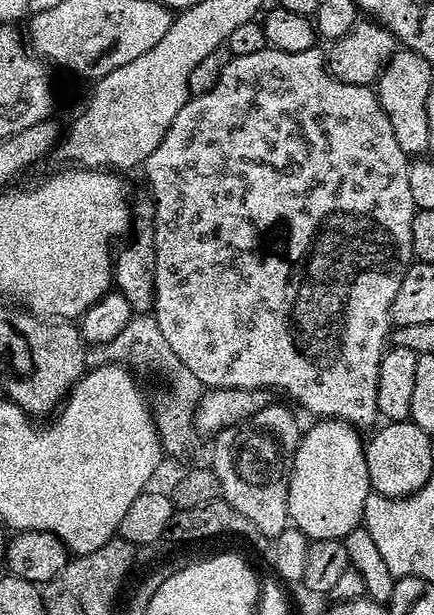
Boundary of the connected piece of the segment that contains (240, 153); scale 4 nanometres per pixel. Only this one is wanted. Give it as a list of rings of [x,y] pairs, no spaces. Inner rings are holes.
[[[312,47],[310,50],[302,50],[298,54],[286,54],[277,48],[263,48],[258,50],[258,54],[246,54],[245,56],[232,56],[227,66],[222,70],[216,85],[206,94],[192,96],[178,110],[178,118],[170,122],[170,130],[166,130],[166,138],[158,142],[158,150],[150,154],[150,158],[142,165],[142,172],[148,175],[148,188],[152,191],[150,197],[154,205],[154,215],[156,217],[156,229],[154,238],[156,239],[156,269],[154,270],[154,302],[152,308],[163,337],[166,338],[167,345],[174,350],[174,354],[182,360],[187,367],[198,378],[198,382],[203,384],[205,389],[214,388],[262,388],[273,390],[277,388],[280,392],[285,392],[289,396],[289,401],[297,400],[308,412],[313,412],[313,417],[327,418],[329,420],[344,420],[357,430],[371,429],[377,423],[380,416],[378,410],[378,366],[380,359],[384,357],[386,345],[390,340],[390,333],[393,331],[392,307],[394,306],[394,296],[398,294],[398,286],[402,286],[402,278],[408,272],[408,265],[413,263],[412,254],[412,220],[418,211],[414,198],[410,194],[410,174],[408,165],[410,157],[398,146],[398,138],[394,138],[394,126],[390,126],[390,118],[382,110],[380,100],[376,97],[375,91],[367,84],[347,84],[338,82],[328,73],[328,61],[323,51],[319,52],[319,47]]]

